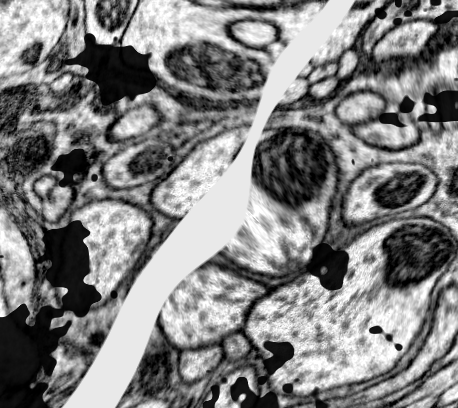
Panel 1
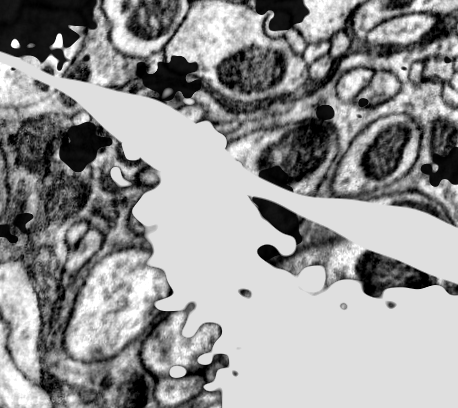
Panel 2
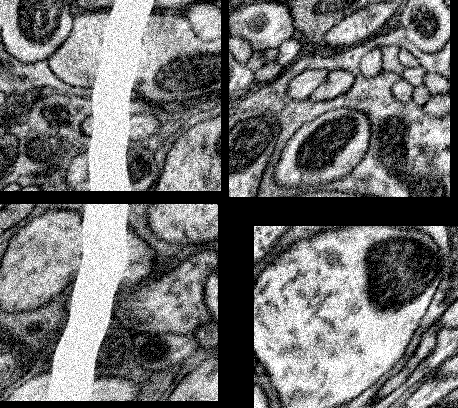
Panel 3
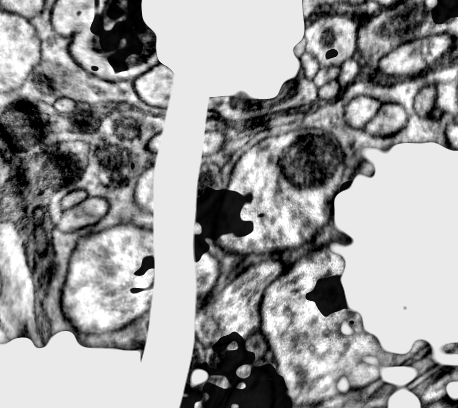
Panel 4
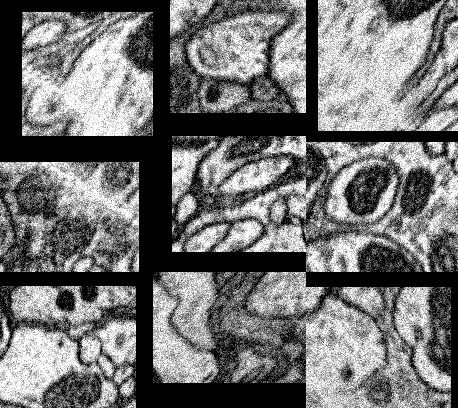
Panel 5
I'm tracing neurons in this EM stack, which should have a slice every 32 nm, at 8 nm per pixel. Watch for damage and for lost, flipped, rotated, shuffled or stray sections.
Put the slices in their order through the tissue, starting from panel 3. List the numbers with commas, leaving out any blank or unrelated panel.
3, 4, 5, 2, 1

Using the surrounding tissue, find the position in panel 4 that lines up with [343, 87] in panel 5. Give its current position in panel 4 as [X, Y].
[325, 334]

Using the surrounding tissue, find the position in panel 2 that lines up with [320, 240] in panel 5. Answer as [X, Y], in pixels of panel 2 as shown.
[315, 247]

